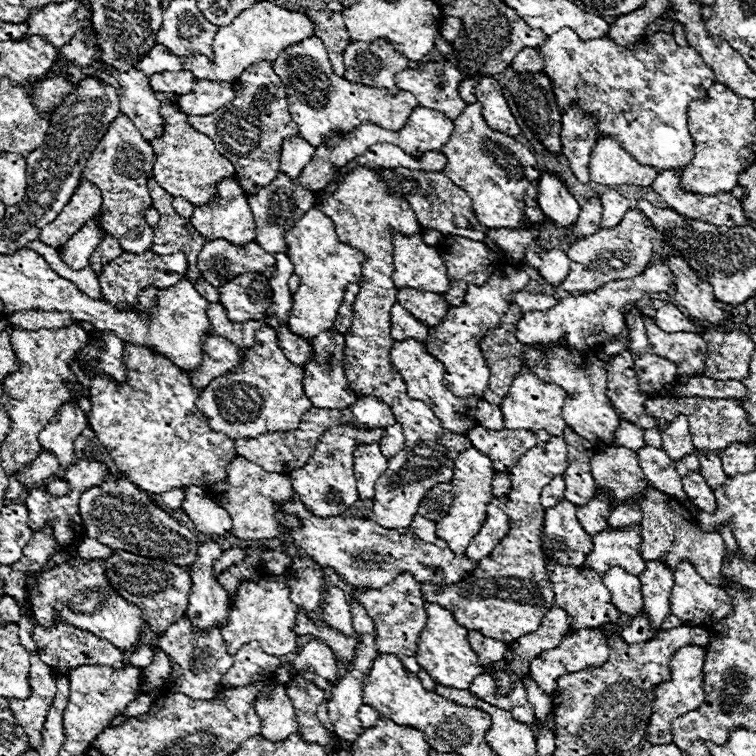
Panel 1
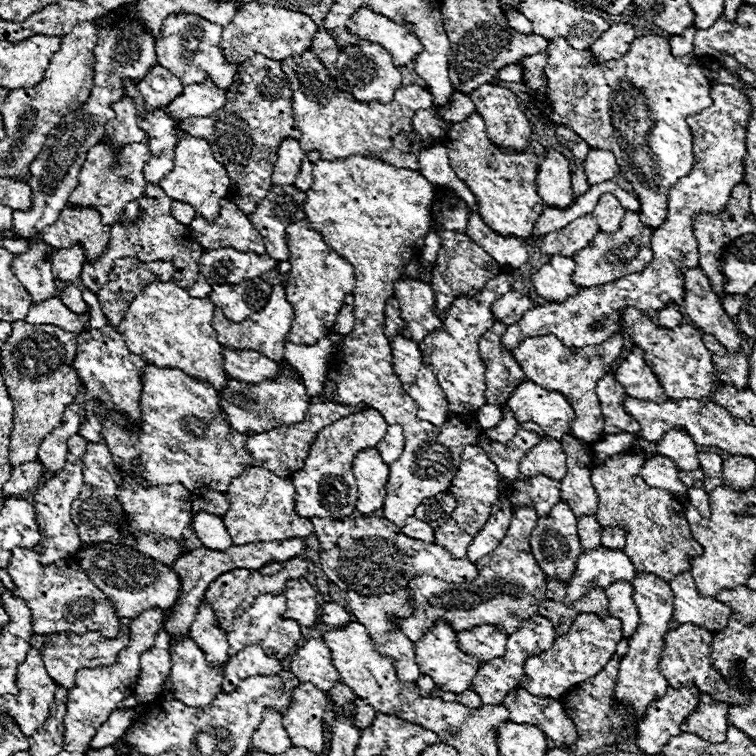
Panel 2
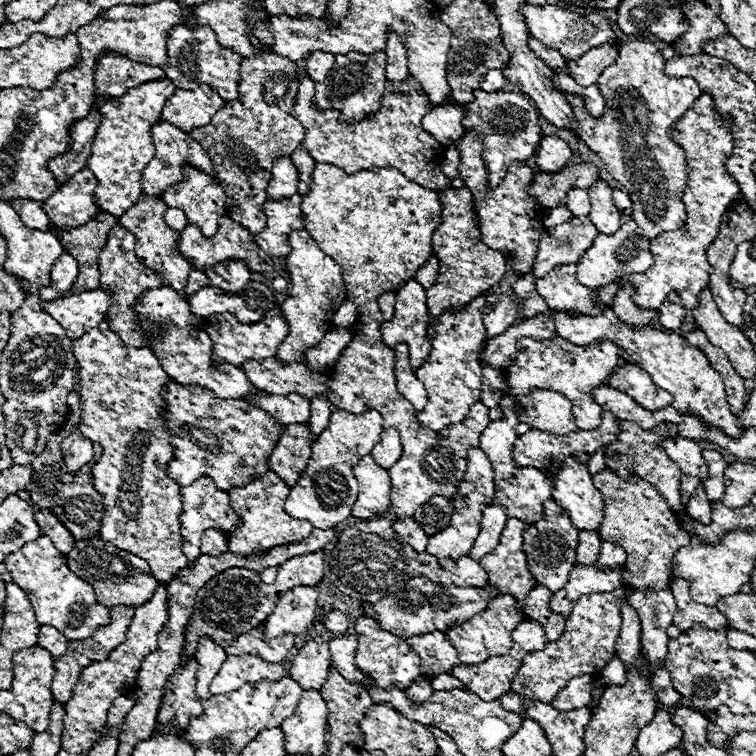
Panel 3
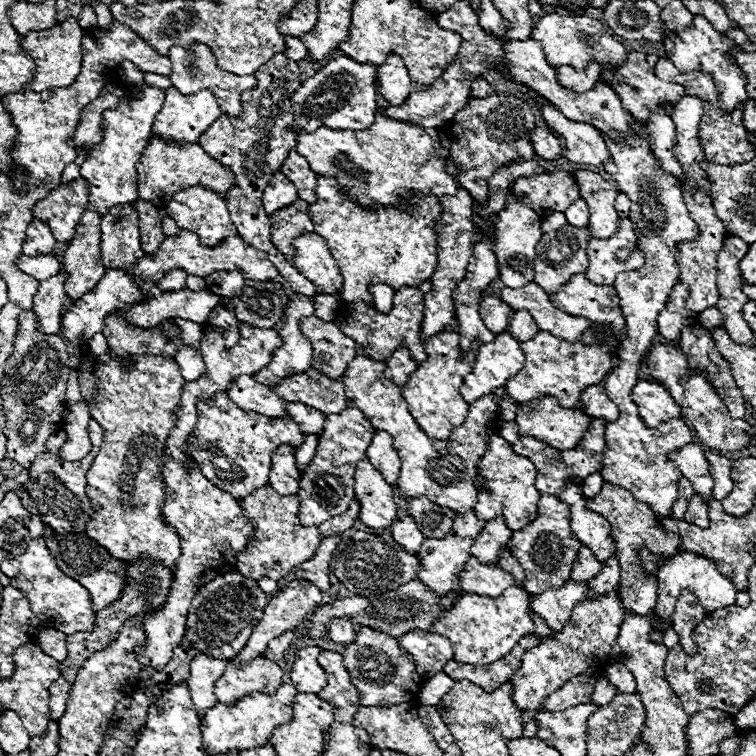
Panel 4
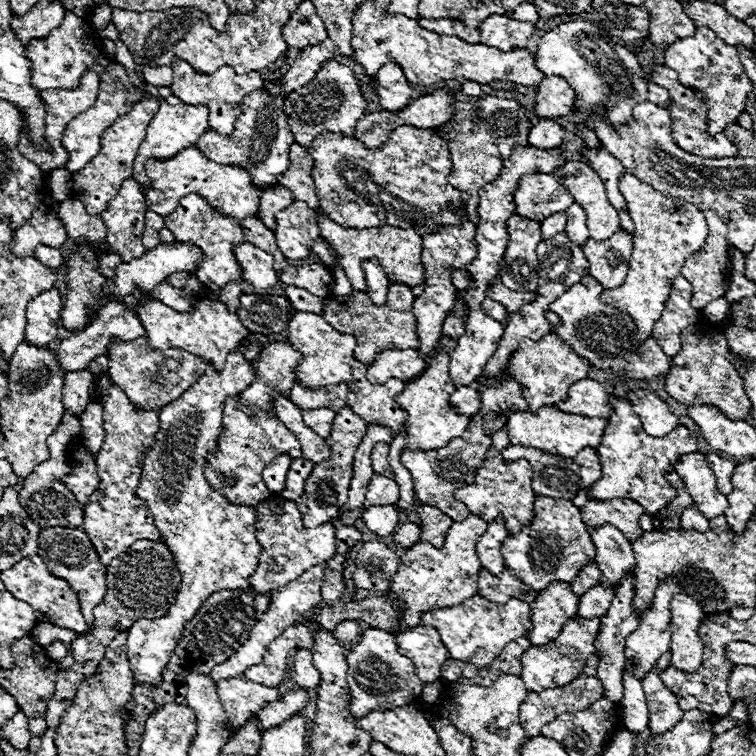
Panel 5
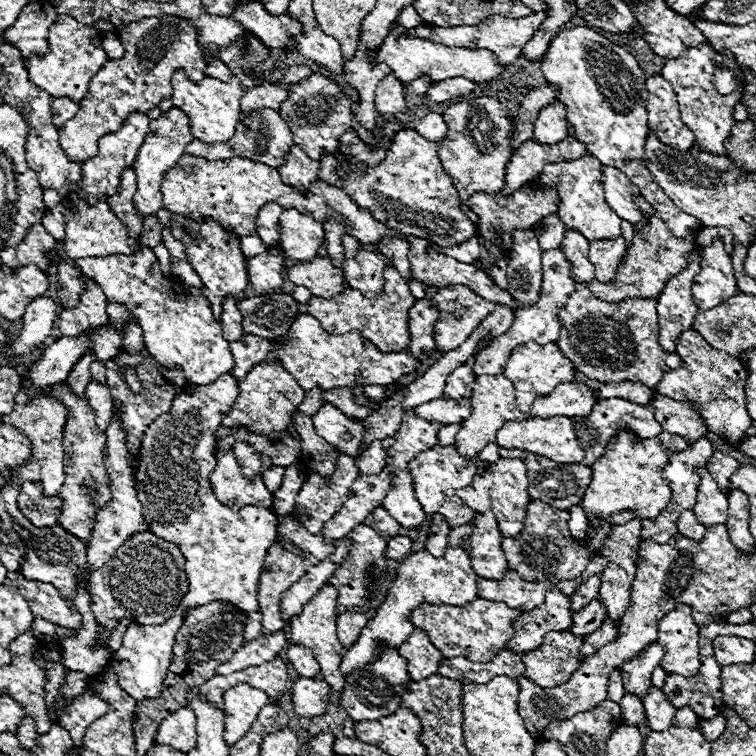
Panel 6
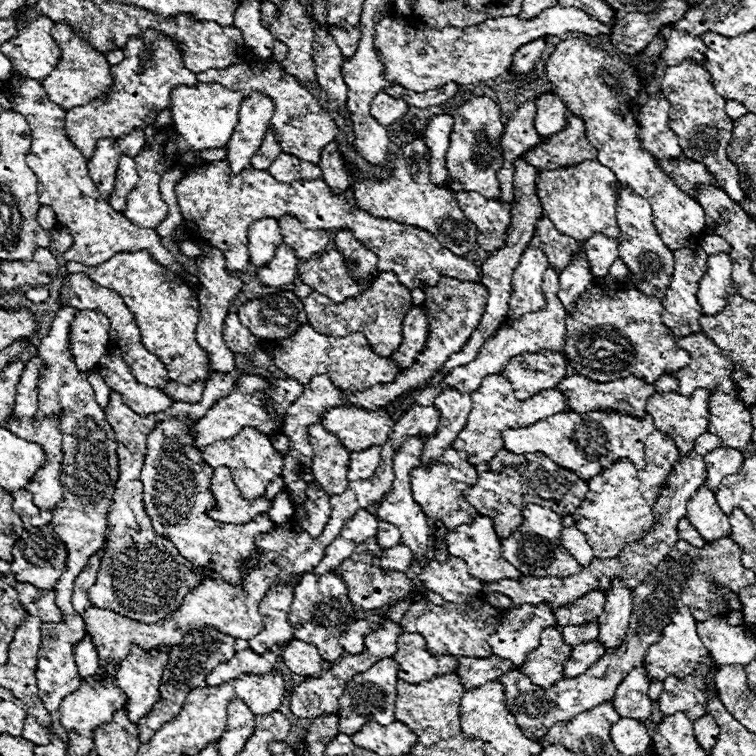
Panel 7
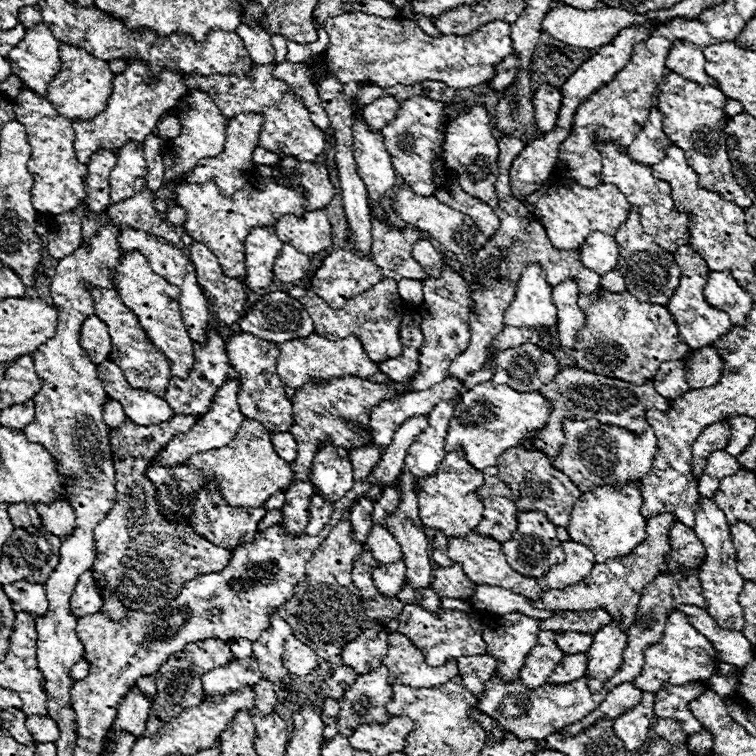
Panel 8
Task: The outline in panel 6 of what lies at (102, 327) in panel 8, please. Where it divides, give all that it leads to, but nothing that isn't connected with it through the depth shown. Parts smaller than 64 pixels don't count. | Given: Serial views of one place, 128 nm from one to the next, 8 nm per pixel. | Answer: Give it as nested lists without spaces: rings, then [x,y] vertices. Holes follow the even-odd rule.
[[[84,276],[84,290],[80,296],[80,304],[74,308],[66,308],[60,314],[60,332],[62,336],[78,336],[82,332],[88,332],[92,328],[104,326],[108,322],[108,312],[106,312],[106,296],[92,282],[92,278]],[[84,354],[84,356],[76,362],[76,366],[72,368],[70,376],[66,378],[68,384],[70,384],[70,390],[72,390],[76,396],[82,396],[86,384],[90,382],[90,370],[88,370],[88,366],[90,366],[94,360],[96,360],[94,354]]]

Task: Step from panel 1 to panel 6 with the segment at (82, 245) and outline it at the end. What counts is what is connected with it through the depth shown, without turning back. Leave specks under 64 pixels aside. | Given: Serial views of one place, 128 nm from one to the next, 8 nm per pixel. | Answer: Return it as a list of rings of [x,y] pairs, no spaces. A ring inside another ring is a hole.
[[[46,296],[34,298],[26,306],[26,314],[22,318],[24,326],[14,340],[14,344],[8,348],[8,356],[22,356],[30,354],[38,348],[42,348],[44,340],[52,334],[54,320],[56,320],[56,302]]]

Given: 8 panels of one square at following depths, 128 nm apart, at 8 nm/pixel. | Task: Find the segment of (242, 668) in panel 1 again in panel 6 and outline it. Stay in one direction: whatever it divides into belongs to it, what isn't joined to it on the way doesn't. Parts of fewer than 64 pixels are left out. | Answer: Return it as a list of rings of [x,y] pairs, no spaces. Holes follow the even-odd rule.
[[[236,684],[234,688],[224,692],[224,714],[226,714],[224,740],[228,742],[228,746],[238,742],[248,732],[260,708],[264,708],[266,704],[272,704],[272,700],[252,686]]]

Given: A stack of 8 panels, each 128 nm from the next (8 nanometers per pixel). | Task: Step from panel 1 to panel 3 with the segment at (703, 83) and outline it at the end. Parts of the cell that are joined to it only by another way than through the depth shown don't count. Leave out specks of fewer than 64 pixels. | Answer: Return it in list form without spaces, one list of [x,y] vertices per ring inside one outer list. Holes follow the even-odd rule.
[[[636,40],[636,42],[626,42],[620,46],[620,54],[614,66],[608,66],[602,70],[598,78],[598,86],[606,98],[606,108],[600,118],[594,118],[586,112],[584,108],[584,98],[580,94],[564,94],[564,98],[572,106],[572,114],[576,120],[576,134],[578,138],[594,150],[602,162],[606,164],[606,170],[618,180],[626,192],[630,194],[634,202],[634,212],[632,218],[636,224],[644,230],[648,240],[656,238],[662,232],[678,230],[684,224],[684,204],[682,204],[682,190],[686,186],[686,152],[684,148],[672,138],[672,124],[694,106],[694,102],[704,94],[696,80],[692,78],[672,78],[664,74],[666,70],[666,60],[662,56],[662,50],[648,40]]]

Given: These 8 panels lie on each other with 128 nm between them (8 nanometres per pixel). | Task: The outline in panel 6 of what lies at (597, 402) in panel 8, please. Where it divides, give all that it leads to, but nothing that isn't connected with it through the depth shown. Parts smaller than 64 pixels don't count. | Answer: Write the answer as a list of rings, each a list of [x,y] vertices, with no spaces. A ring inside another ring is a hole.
[[[608,382],[598,392],[598,398],[624,398],[636,404],[648,404],[652,400],[652,392],[648,386],[640,382]]]

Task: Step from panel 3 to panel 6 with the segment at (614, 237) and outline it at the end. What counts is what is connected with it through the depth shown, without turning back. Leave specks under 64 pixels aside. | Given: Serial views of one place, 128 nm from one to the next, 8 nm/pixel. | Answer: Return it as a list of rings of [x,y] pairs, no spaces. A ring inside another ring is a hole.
[[[622,236],[614,240],[592,240],[588,260],[594,266],[594,276],[604,284],[614,282],[614,276],[618,272],[624,254],[626,254],[626,240]]]

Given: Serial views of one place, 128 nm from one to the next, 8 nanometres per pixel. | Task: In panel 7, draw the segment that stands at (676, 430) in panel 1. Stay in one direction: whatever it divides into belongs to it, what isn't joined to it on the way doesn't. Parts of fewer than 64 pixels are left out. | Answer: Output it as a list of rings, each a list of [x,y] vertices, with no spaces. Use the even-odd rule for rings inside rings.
[[[704,484],[688,502],[688,520],[696,530],[702,534],[706,542],[730,536],[730,522],[728,516],[720,510],[714,492]]]

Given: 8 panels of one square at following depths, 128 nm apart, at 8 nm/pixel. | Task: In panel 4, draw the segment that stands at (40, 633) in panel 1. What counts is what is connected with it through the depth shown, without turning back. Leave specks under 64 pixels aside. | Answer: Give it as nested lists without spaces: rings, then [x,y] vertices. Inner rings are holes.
[[[130,560],[130,570],[126,572],[126,588],[124,588],[124,594],[120,600],[112,602],[110,606],[106,606],[104,610],[100,610],[96,614],[96,618],[100,618],[100,624],[96,626],[94,632],[88,632],[86,637],[81,637],[81,634],[68,635],[67,650],[68,656],[62,664],[60,664],[60,678],[50,686],[50,716],[52,720],[58,720],[66,710],[66,700],[68,700],[68,692],[70,692],[70,686],[82,666],[82,662],[90,658],[94,652],[98,650],[104,650],[106,646],[110,646],[110,642],[118,636],[120,628],[124,626],[124,622],[132,616],[136,616],[138,612],[142,612],[146,606],[164,606],[166,598],[168,598],[168,592],[170,592],[170,586],[172,586],[172,576],[170,576],[170,570],[164,568],[164,566],[152,566],[148,560]]]

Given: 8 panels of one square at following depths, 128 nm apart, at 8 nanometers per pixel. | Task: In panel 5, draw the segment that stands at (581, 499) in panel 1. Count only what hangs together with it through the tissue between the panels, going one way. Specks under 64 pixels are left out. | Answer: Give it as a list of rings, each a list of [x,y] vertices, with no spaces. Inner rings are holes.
[[[602,524],[594,530],[590,530],[590,536],[592,536],[592,544],[596,548],[594,562],[598,564],[598,568],[602,572],[600,582],[618,586],[620,578],[626,572],[636,568],[634,550],[632,550],[630,542],[612,524]]]

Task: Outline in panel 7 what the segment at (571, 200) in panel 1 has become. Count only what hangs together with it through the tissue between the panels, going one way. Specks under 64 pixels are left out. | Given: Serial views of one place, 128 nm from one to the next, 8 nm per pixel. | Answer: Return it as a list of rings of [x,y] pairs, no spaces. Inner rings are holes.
[[[548,92],[538,96],[536,100],[536,118],[534,118],[534,126],[536,132],[542,138],[548,138],[552,134],[562,132],[568,126],[568,118],[566,118],[566,104],[562,102],[560,96]]]

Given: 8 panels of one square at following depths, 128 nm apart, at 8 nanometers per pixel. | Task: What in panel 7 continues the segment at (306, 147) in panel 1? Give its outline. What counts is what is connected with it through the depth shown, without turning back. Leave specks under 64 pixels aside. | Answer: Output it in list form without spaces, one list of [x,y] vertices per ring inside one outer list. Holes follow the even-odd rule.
[[[262,218],[252,222],[248,230],[248,250],[250,250],[250,262],[254,266],[268,264],[280,244],[282,234],[276,218]]]

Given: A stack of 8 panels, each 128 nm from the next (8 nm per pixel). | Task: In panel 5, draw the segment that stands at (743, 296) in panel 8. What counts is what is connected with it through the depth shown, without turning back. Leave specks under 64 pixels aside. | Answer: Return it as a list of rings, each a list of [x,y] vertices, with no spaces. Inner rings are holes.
[[[704,210],[702,214],[706,216],[706,222],[708,222],[708,238],[706,238],[704,246],[696,254],[692,254],[692,258],[688,258],[688,262],[684,262],[684,266],[682,266],[682,276],[694,288],[690,304],[696,310],[702,310],[708,302],[724,296],[724,292],[728,290],[728,280],[730,280],[730,262],[726,258],[726,250],[728,250],[730,242],[726,238],[726,232],[728,232],[726,224],[712,210]]]

